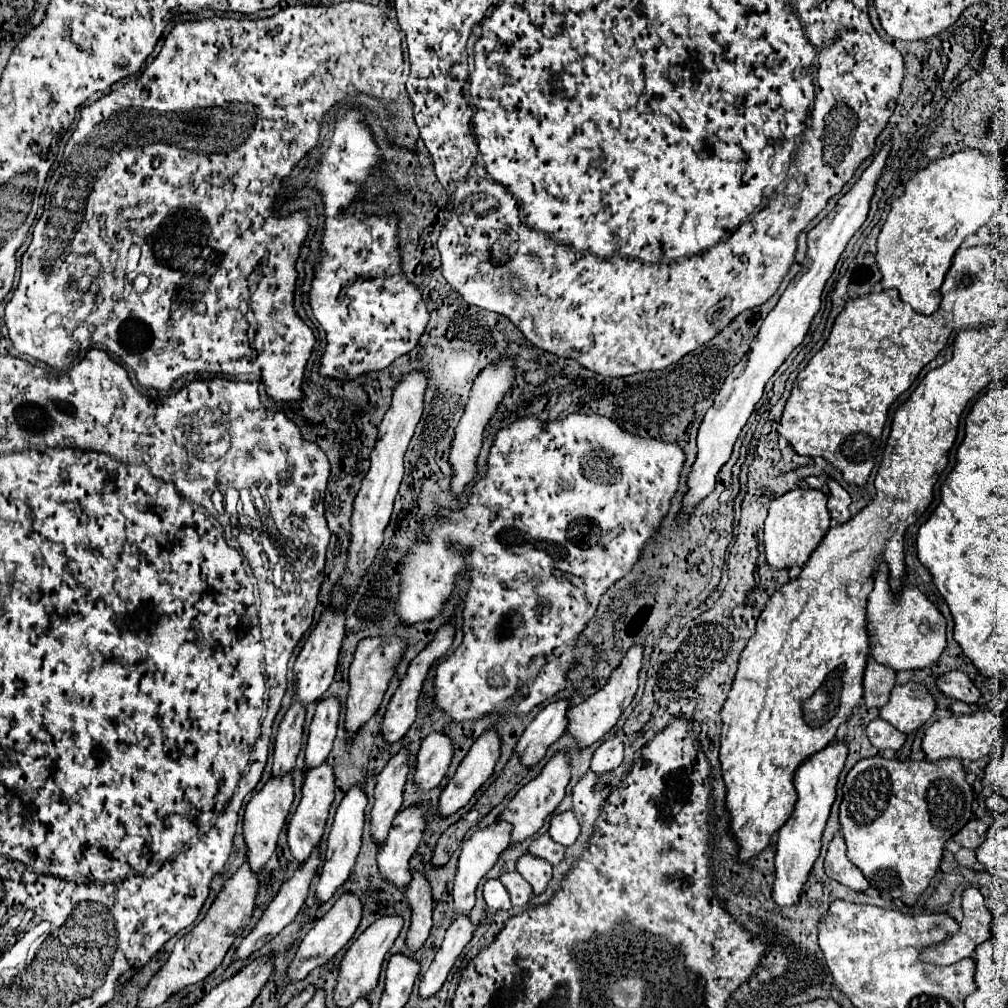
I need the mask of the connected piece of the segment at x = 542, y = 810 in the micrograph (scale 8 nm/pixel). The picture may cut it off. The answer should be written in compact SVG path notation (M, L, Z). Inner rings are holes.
M559 751L547 761L547 765L541 769L541 773L535 779L531 779L527 785L523 785L519 789L519 793L511 799L511 803L499 815L501 819L513 823L511 843L519 843L519 841L535 835L543 827L545 817L551 815L557 809L557 805L563 801L569 781L571 781L571 759L565 751Z

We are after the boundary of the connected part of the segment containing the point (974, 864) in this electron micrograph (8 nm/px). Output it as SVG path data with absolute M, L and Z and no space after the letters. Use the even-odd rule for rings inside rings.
M961 847L961 849L955 853L955 859L959 861L961 867L969 867L969 869L977 869L977 871L983 871L983 869L985 869L985 867L977 861L973 849L965 849L965 847Z

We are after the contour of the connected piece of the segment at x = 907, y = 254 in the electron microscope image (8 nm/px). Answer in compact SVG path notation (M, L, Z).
M967 149L953 153L945 159L935 159L929 163L929 167L921 169L905 187L905 193L891 203L889 217L877 237L877 265L883 275L881 285L883 289L897 289L901 293L901 299L913 309L917 309L923 315L931 315L939 309L941 303L941 285L945 279L945 273L953 261L955 251L959 249L961 241L975 233L981 225L985 225L995 211L1001 207L1003 191L999 187L999 171L991 165L987 157L983 157L977 149Z

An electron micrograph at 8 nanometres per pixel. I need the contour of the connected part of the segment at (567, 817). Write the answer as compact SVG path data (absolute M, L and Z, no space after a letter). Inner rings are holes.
M565 811L565 813L559 813L551 819L551 827L549 827L549 835L553 837L553 841L557 843L563 843L565 847L573 845L575 839L579 837L579 831L581 831L581 825L575 817L573 811Z

